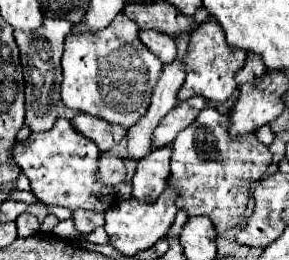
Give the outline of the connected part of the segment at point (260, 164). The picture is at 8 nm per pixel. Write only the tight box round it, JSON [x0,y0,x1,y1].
[169,107,273,235]

